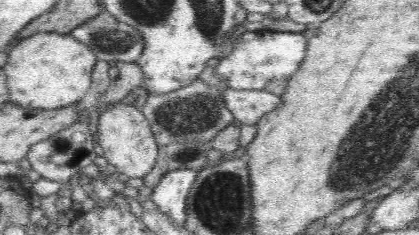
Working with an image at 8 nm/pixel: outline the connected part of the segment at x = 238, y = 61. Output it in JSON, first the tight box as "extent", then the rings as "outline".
{"extent":[214,31,308,90],"outline":[[[246,31],[240,41],[233,45],[231,52],[220,58],[215,67],[214,81],[232,89],[264,90],[266,83],[272,80],[288,79],[301,66],[307,47],[308,40],[300,32]]]}

